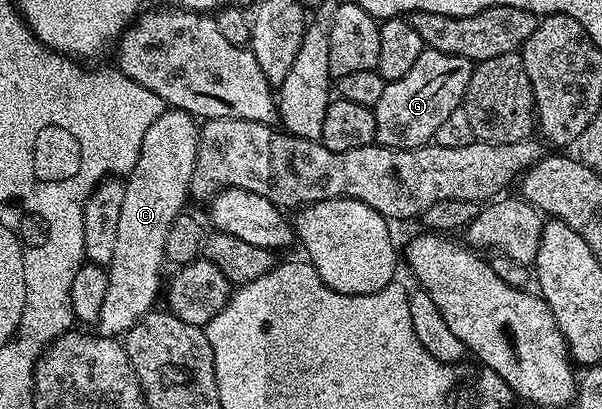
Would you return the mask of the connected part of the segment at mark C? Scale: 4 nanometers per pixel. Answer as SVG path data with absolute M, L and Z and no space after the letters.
M169 108L143 134L143 146L139 150L139 158L129 171L124 181L123 210L119 210L119 230L115 230L115 254L111 254L111 262L107 266L107 295L103 297L103 307L99 310L95 328L100 335L114 338L124 337L135 322L139 322L146 314L154 311L159 300L159 291L163 286L161 267L166 267L165 243L167 230L171 230L171 222L182 215L185 196L190 195L189 183L193 177L195 158L197 157L197 134L199 124L188 112L180 108Z

